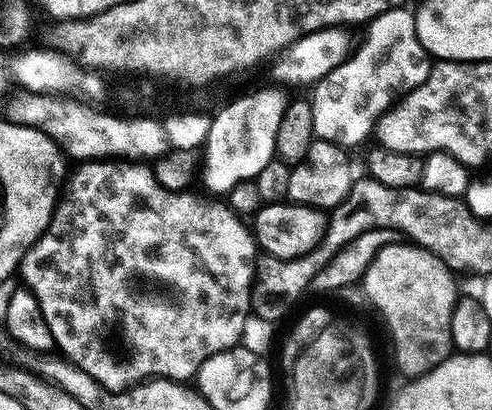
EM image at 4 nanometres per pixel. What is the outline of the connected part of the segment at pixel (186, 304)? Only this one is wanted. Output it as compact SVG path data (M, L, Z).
M84 160L79 163L80 166L68 178L68 183L62 186L62 193L59 195L56 208L52 212L52 219L48 227L42 232L40 239L33 244L21 259L18 267L19 277L24 277L23 285L38 300L38 308L42 308L42 316L46 316L46 324L50 324L50 336L54 336L56 341L55 349L59 351L63 357L69 362L73 362L78 368L82 368L82 372L86 372L90 376L94 376L94 380L98 380L98 384L102 384L108 390L126 390L130 386L136 385L138 382L145 381L150 378L170 378L173 380L188 380L200 371L200 365L203 364L210 356L214 356L223 350L231 350L237 345L236 342L240 338L240 333L244 330L244 325L250 319L250 311L252 309L252 279L256 277L256 260L258 257L258 247L251 229L244 227L245 219L241 215L236 214L230 209L227 201L212 200L216 202L207 202L200 194L192 194L188 190L171 190L161 184L156 178L156 171L151 165L145 164L140 160Z

